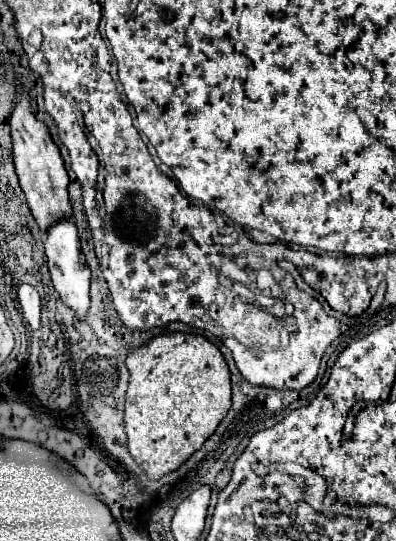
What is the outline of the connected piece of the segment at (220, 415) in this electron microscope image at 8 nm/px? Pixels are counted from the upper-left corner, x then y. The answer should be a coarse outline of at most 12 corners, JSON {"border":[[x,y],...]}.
{"border":[[201,334],[127,350],[127,446],[153,480],[231,406],[229,368]]}

